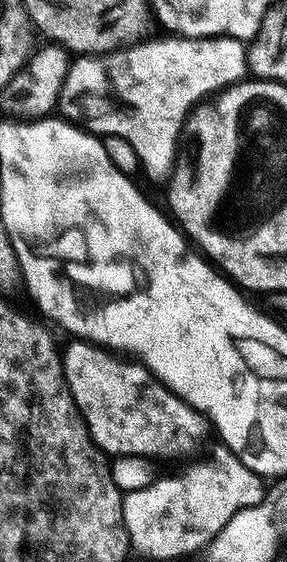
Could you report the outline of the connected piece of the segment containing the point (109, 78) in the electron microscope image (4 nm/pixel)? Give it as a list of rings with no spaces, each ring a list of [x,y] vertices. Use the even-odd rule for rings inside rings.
[[[175,34],[167,38],[169,40],[137,42],[107,54],[77,55],[68,65],[58,103],[58,112],[63,119],[83,126],[101,138],[126,138],[126,142],[134,146],[134,154],[138,154],[143,175],[160,182],[165,181],[171,171],[180,129],[192,108],[203,98],[227,88],[229,84],[240,83],[248,72],[248,55],[243,40],[236,40],[232,36],[181,38]]]

